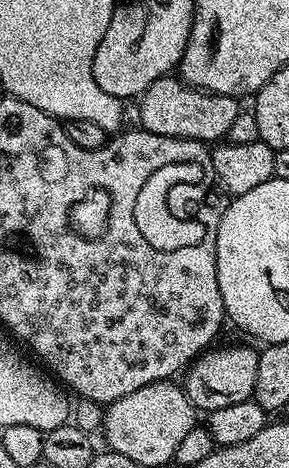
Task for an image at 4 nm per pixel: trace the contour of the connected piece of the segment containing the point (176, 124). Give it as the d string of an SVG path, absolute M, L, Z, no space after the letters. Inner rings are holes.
M176 75L158 78L138 98L139 124L147 133L167 137L185 137L191 141L220 143L229 136L234 121L242 112L241 102L221 93L205 93Z

